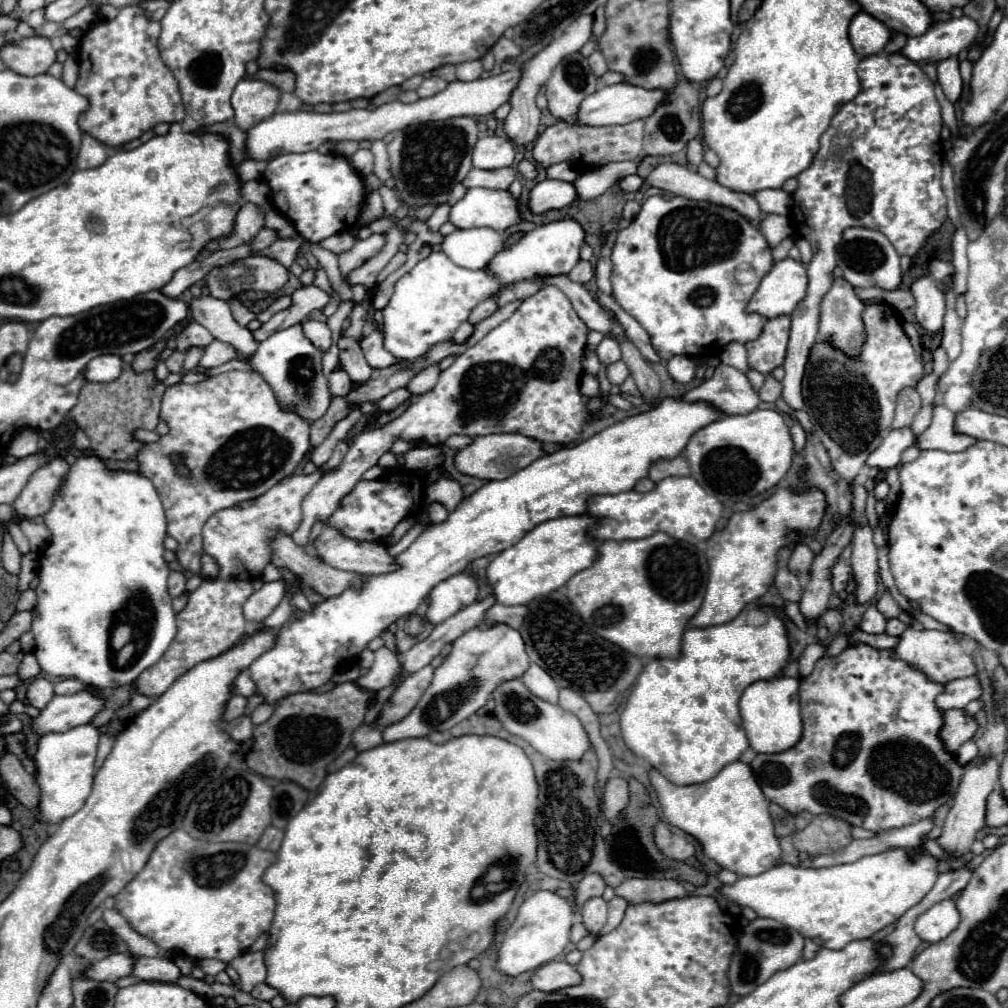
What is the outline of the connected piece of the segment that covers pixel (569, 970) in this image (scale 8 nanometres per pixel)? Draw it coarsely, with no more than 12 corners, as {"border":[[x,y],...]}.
{"border":[[550,961],[532,973],[538,991],[578,985],[580,975],[566,961]]}

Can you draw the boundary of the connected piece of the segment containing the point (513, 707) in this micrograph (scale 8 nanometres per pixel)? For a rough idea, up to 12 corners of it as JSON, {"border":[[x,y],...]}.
{"border":[[502,683],[494,715],[554,761],[592,747],[580,719]]}

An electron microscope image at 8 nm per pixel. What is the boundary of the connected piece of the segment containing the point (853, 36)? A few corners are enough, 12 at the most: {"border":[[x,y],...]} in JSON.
{"border":[[864,11],[850,23],[860,57],[882,53],[892,31]]}

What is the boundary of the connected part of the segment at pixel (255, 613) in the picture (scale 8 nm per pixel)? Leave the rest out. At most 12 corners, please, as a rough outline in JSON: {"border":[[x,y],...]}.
{"border":[[284,581],[264,583],[242,605],[244,619],[264,621],[286,593]]}

